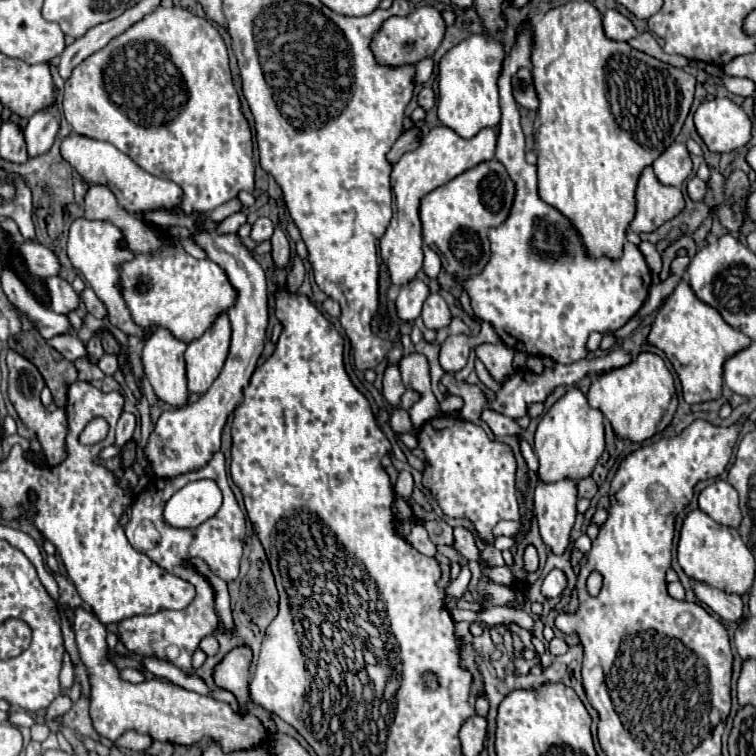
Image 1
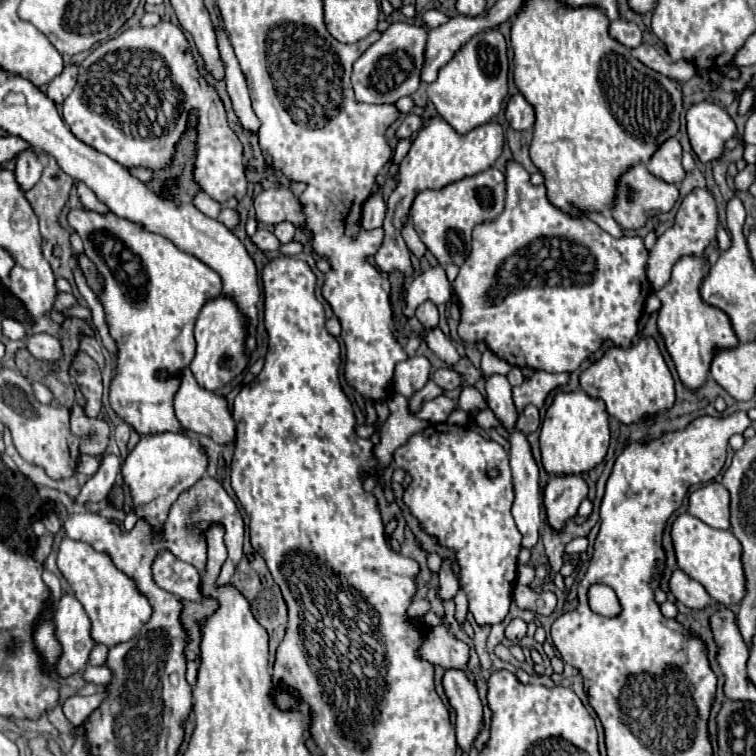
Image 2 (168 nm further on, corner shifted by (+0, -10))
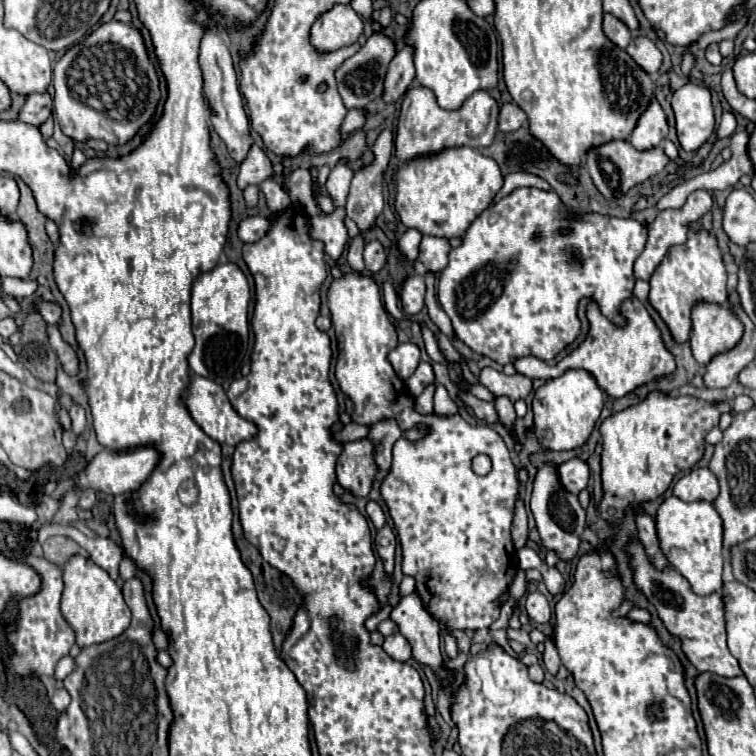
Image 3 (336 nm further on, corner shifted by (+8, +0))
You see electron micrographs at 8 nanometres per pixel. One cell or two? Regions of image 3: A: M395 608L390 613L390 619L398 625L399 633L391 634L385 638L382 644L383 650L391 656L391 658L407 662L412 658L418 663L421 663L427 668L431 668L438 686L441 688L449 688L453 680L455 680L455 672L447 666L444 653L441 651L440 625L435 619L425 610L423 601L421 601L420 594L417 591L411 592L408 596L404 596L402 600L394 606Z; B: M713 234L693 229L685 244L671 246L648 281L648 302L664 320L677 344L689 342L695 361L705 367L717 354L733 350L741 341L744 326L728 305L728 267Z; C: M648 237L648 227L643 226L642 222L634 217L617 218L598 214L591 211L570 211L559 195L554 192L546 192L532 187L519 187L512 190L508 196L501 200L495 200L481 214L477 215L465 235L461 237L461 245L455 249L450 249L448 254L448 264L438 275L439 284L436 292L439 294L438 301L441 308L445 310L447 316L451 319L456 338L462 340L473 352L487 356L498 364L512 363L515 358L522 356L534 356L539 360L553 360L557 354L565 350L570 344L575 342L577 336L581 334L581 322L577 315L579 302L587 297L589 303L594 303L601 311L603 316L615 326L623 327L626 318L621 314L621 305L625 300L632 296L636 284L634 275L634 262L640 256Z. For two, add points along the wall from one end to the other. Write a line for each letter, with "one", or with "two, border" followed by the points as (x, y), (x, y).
A: two, border (399, 633), (408, 641), (412, 656)
B: two, border (727, 305), (699, 301), (692, 308), (690, 314), (692, 325), (689, 341)
C: one

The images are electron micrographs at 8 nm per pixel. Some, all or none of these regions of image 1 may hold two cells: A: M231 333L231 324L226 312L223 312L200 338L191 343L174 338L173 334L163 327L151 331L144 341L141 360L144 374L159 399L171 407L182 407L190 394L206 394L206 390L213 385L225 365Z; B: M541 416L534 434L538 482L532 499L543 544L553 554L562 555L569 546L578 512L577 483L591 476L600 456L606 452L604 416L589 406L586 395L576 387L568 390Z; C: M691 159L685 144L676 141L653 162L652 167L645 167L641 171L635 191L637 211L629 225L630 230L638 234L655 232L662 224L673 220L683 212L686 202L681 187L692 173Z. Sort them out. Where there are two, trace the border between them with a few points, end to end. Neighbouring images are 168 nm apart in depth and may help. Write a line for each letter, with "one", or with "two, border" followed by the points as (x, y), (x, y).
A: two, border (188, 343), (184, 349), (183, 359), (185, 362), (186, 389), (190, 393)
B: two, border (538, 481), (551, 482), (558, 479), (571, 478), (576, 483)
C: two, border (652, 166), (652, 172), (662, 183), (665, 185), (675, 185), (680, 188)

